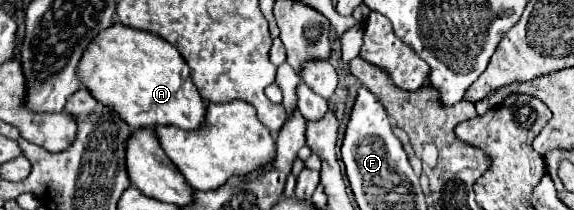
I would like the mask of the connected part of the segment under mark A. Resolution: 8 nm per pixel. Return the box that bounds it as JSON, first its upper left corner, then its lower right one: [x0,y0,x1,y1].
[79,24,207,130]

